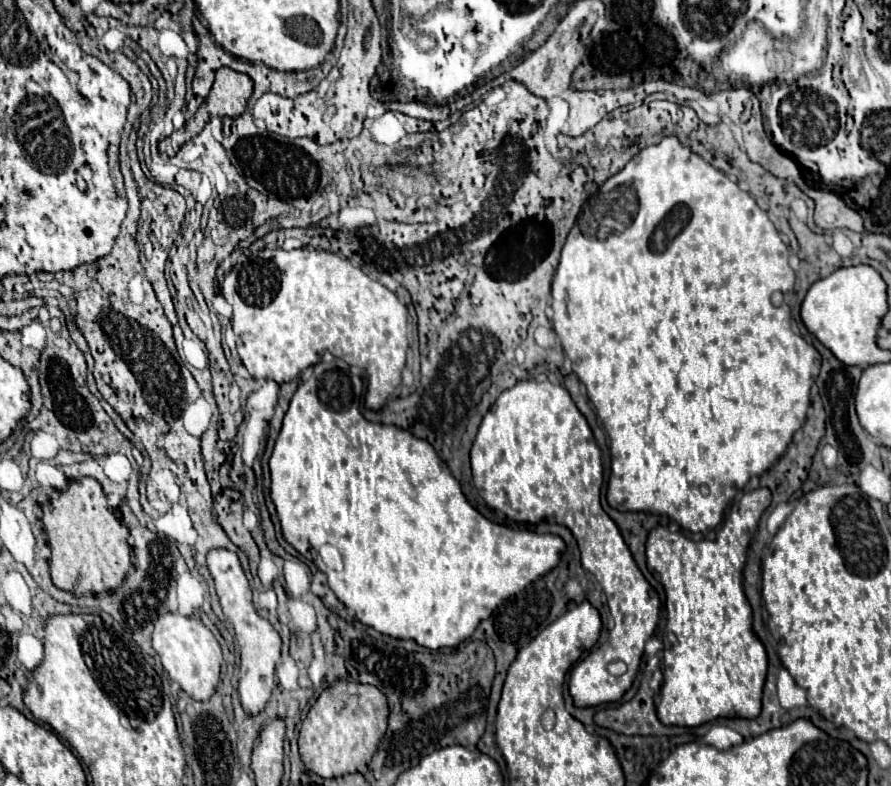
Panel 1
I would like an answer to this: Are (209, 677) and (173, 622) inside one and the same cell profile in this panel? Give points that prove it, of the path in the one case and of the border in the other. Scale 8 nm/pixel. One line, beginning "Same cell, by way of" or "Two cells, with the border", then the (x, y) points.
Same cell, by way of (203, 668)

